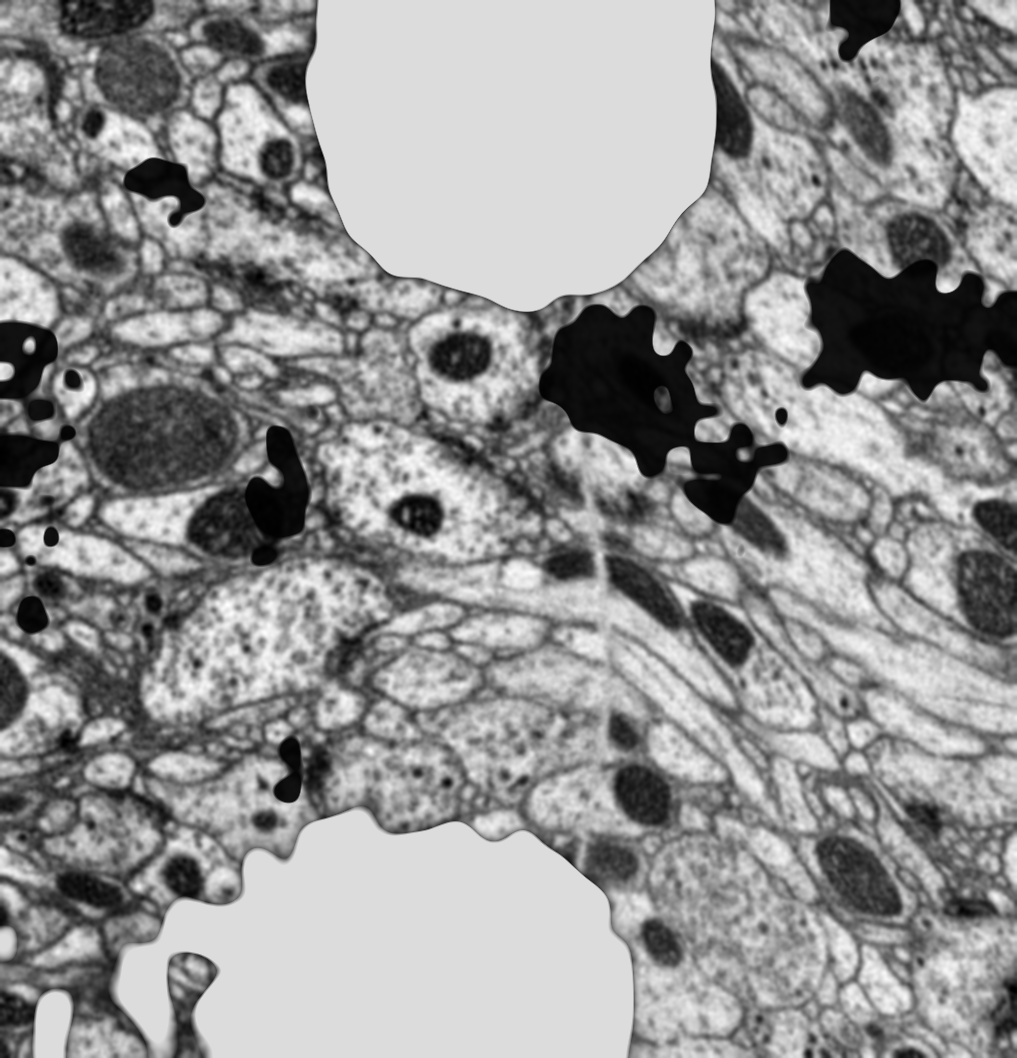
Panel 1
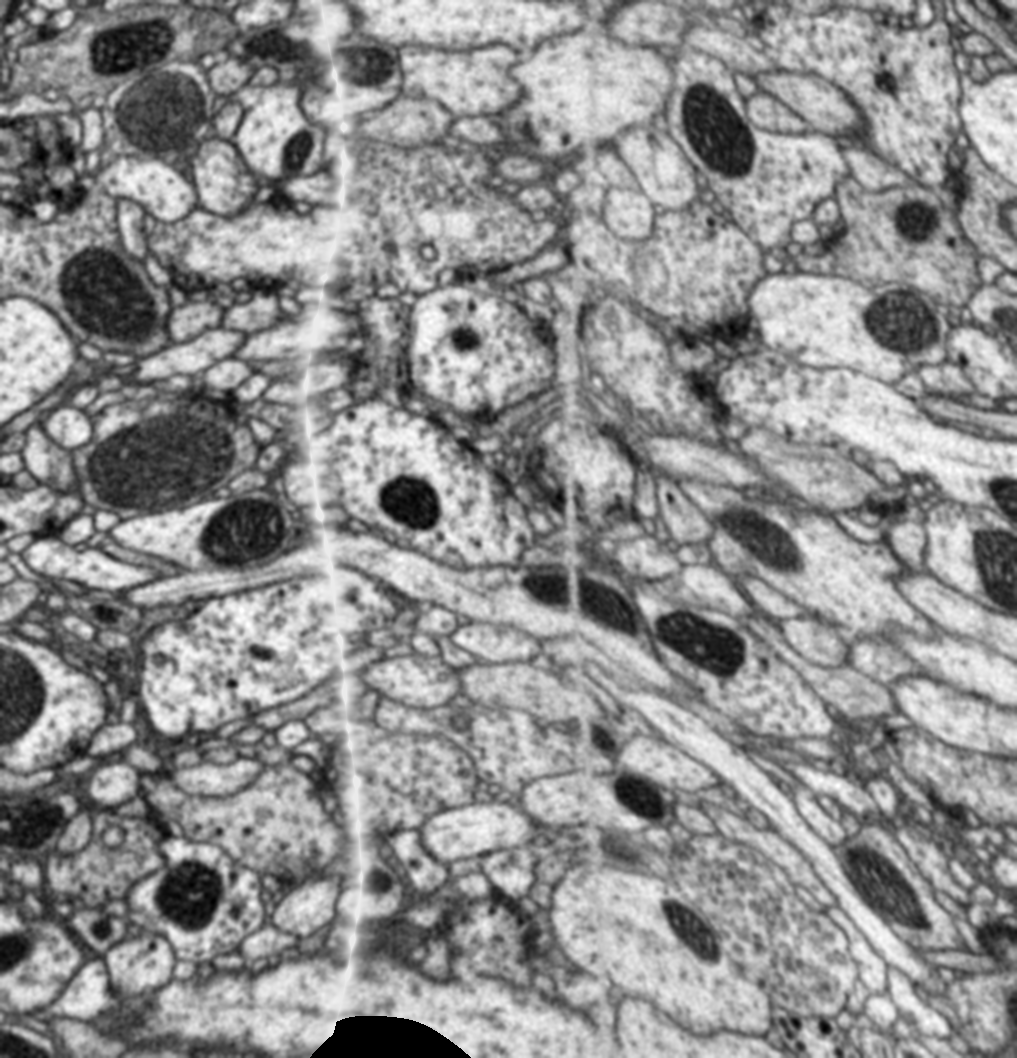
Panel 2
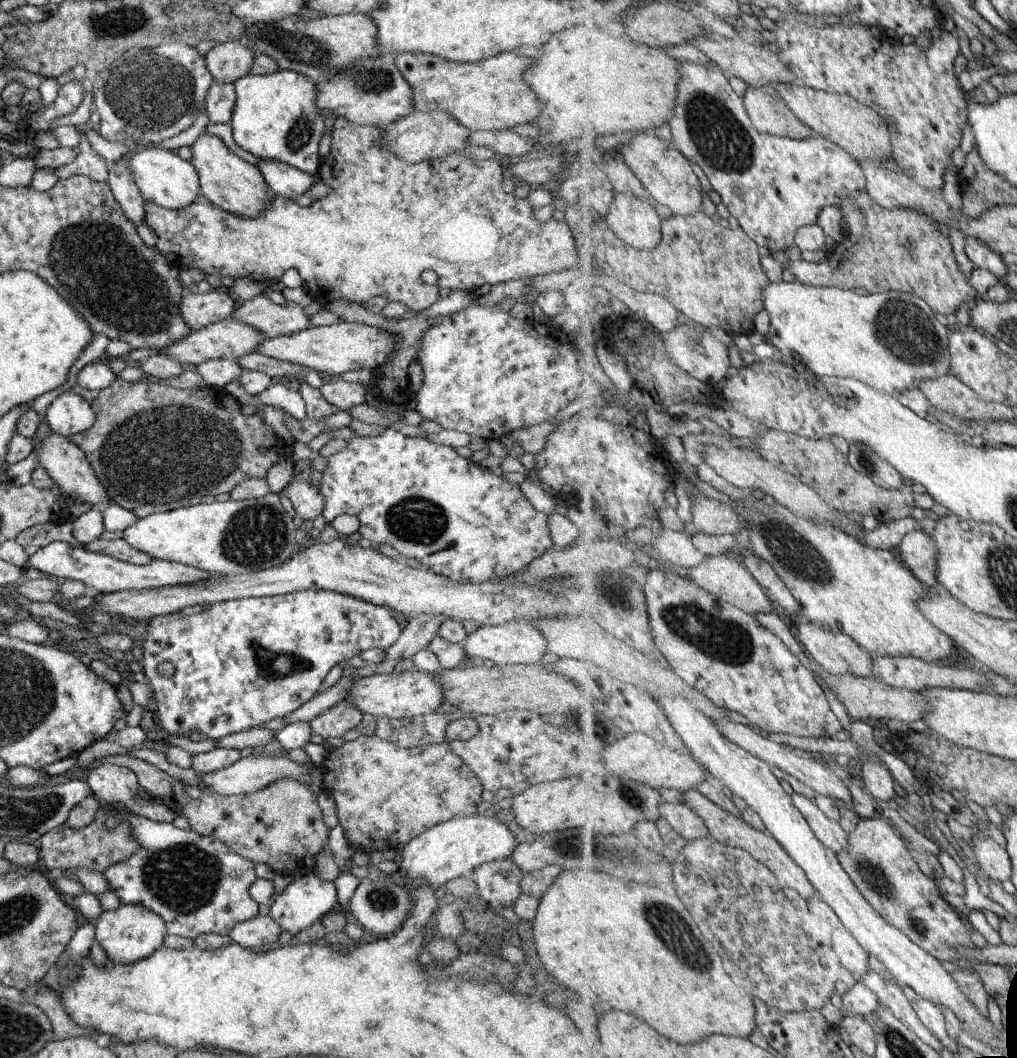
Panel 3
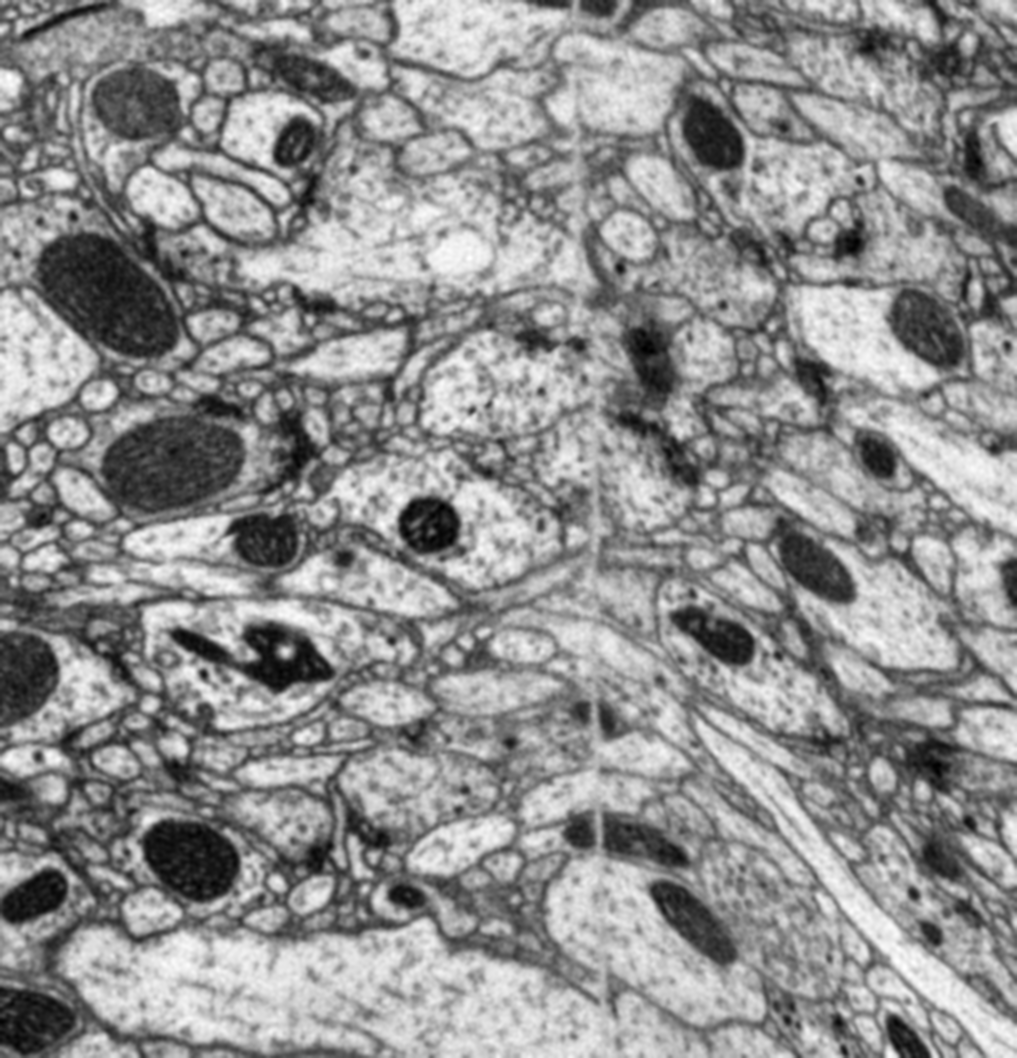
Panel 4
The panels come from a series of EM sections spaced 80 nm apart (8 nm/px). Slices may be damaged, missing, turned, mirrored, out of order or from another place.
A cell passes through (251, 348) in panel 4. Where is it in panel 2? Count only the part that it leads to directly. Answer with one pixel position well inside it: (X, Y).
(210, 347)

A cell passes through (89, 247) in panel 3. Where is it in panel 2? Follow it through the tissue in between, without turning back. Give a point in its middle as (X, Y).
(72, 261)

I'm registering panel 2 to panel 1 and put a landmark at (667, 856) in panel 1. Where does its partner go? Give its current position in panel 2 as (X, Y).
(682, 854)

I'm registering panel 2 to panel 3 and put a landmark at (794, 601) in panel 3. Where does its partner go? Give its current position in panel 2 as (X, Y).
(785, 604)

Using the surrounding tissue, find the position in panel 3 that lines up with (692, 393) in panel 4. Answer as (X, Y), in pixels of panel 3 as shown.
(682, 389)

